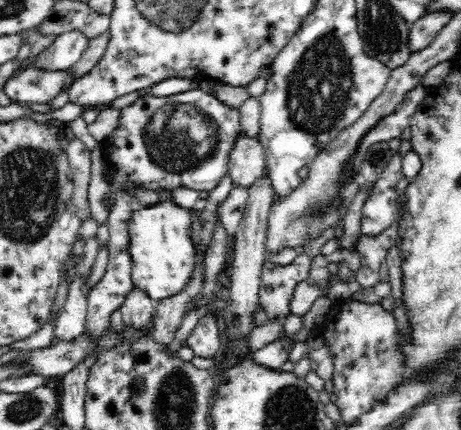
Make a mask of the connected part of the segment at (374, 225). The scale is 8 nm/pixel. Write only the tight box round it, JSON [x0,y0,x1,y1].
[362,153,403,237]

